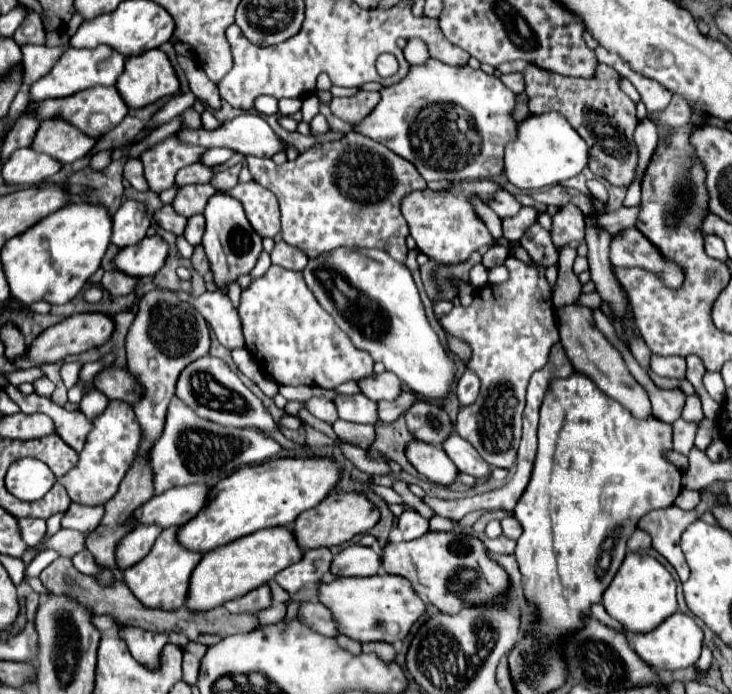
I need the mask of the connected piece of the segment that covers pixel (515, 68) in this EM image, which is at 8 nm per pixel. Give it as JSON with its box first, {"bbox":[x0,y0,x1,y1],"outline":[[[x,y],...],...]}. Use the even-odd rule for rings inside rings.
{"bbox":[498,59,532,73],"outline":[[[520,59],[520,61],[512,61],[512,63],[504,63],[504,65],[500,65],[498,71],[500,71],[500,73],[522,73],[528,65],[532,65],[532,63]]]}

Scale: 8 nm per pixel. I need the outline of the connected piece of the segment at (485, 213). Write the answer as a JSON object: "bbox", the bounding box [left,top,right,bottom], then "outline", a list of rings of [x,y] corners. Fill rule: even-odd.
{"bbox":[472,197,502,239],"outline":[[[472,197],[472,203],[476,212],[480,217],[482,217],[485,225],[488,225],[488,229],[490,229],[492,237],[494,237],[494,239],[500,239],[500,237],[502,237],[502,221],[500,221],[500,217],[480,201],[478,197]]]}

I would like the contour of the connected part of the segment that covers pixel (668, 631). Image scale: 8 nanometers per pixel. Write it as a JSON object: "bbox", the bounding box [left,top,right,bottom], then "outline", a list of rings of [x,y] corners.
{"bbox":[632,611,702,669],"outline":[[[676,611],[670,615],[662,625],[658,625],[652,633],[638,633],[632,635],[632,649],[638,653],[642,661],[652,665],[654,669],[684,669],[692,667],[700,659],[700,649],[702,649],[702,629],[694,623],[692,617]]]}

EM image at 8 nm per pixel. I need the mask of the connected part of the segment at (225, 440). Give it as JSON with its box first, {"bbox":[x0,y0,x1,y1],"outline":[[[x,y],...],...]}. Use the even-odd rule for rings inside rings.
{"bbox":[150,397,282,495],"outline":[[[178,397],[172,399],[166,415],[166,427],[162,437],[154,443],[150,461],[154,467],[154,489],[156,495],[164,493],[176,485],[190,485],[190,483],[208,483],[210,469],[212,479],[220,479],[226,473],[230,475],[240,465],[248,463],[262,463],[280,455],[282,445],[274,439],[262,437],[252,429],[236,429],[212,423],[208,419],[198,417],[190,411]]]}

